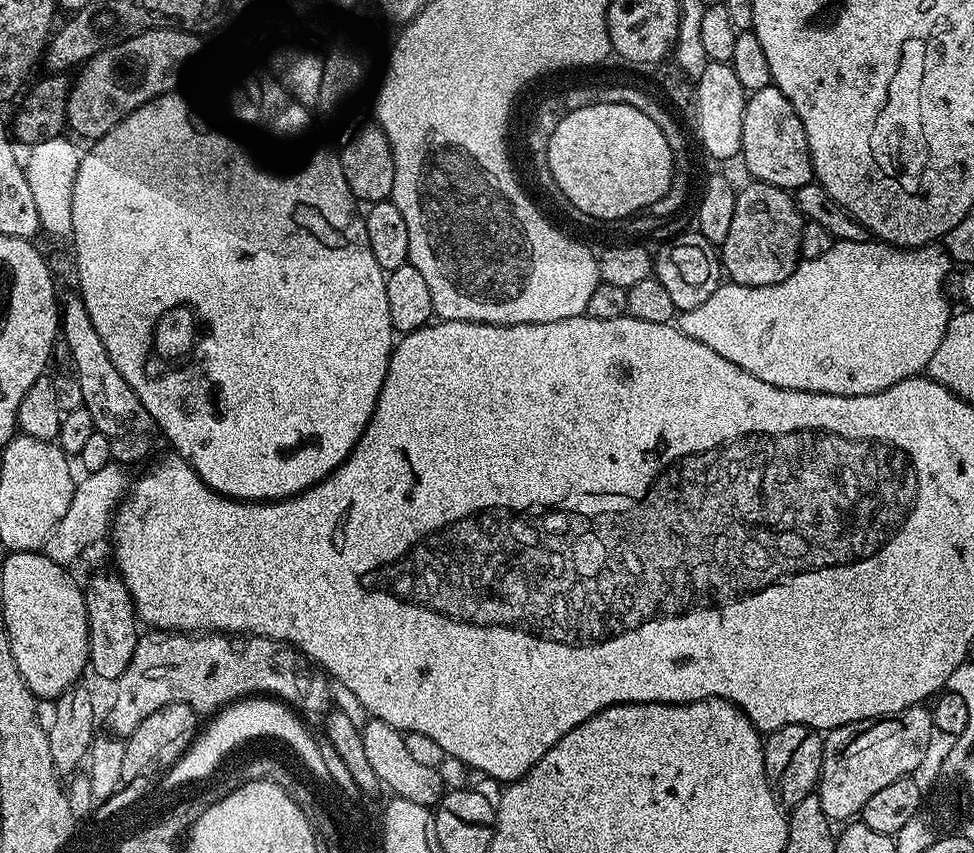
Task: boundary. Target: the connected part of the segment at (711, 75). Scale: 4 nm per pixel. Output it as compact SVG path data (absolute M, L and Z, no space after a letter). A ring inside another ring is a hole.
M714 60L708 63L706 70L695 77L694 99L696 102L696 128L700 131L700 144L716 160L728 160L740 156L742 146L742 118L746 93L738 74L734 74L731 63Z

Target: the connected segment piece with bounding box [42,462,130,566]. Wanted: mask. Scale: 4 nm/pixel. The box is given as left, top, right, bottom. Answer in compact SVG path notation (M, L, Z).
M113 462L102 466L102 470L81 475L75 481L69 510L44 540L44 555L59 564L72 566L72 563L83 554L84 544L92 544L95 540L100 540L103 536L105 539L109 535L118 502L123 501L130 484L130 479L128 480L127 474L123 471L127 472L119 463Z

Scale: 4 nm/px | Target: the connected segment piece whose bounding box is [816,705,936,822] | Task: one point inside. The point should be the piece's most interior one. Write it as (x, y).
(860, 758)

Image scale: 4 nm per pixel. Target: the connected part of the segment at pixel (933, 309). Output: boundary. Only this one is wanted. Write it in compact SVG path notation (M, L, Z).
M871 239L866 242L836 240L822 258L801 259L796 265L794 274L790 274L790 278L786 278L786 282L781 284L751 288L731 282L721 283L720 287L714 290L714 294L710 294L710 298L702 302L702 306L694 306L694 310L679 313L678 327L691 340L702 342L702 346L710 346L714 354L722 354L722 358L754 374L754 378L762 378L762 382L770 382L770 386L835 396L865 396L886 390L911 376L919 376L927 369L930 358L934 358L934 350L942 346L942 338L948 329L950 311L948 312L948 300L944 297L944 279L947 278L951 268L954 268L954 261L939 243L925 244L922 248L914 249L894 248L890 244L873 242Z

